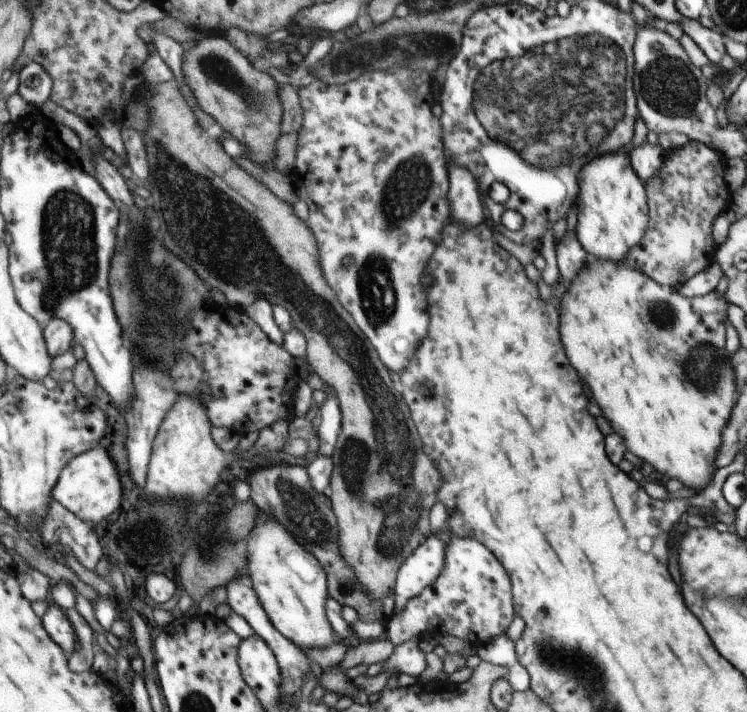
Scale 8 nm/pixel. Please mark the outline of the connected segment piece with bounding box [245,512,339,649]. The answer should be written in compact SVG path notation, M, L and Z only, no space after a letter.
M261 512L250 532L255 536L246 544L246 576L271 625L295 647L321 649L337 643L326 618L325 602L330 594L326 572L318 560L281 524Z

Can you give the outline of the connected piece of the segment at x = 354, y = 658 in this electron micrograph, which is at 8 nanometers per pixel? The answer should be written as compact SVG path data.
M385 635L372 642L356 640L353 643L345 642L345 644L345 657L338 664L339 670L344 671L358 664L369 666L383 660L385 661L394 648Z

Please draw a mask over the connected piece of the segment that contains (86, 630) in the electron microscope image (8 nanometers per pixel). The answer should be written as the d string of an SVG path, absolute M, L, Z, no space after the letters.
M75 608L66 610L66 614L74 624L77 634L77 646L74 652L68 655L70 670L75 673L90 672L98 649L94 638L96 634L91 630L89 622Z

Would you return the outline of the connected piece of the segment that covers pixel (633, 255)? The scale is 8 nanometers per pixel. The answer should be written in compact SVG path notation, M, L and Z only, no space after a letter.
M688 141L681 148L663 153L664 164L660 172L646 181L649 229L642 241L626 255L625 266L633 267L654 280L658 286L679 288L689 278L704 270L713 262L717 245L711 239L711 226L719 212L729 202L729 190L723 182L723 164L717 152L705 144Z

